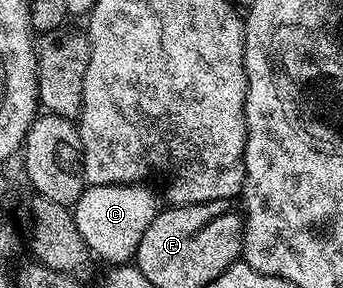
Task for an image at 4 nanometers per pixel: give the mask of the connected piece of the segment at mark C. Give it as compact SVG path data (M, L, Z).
M143 184L135 185L88 185L74 206L74 216L82 239L86 239L88 250L97 258L109 261L109 266L127 265L146 235L146 227L156 218L158 204L151 191Z

